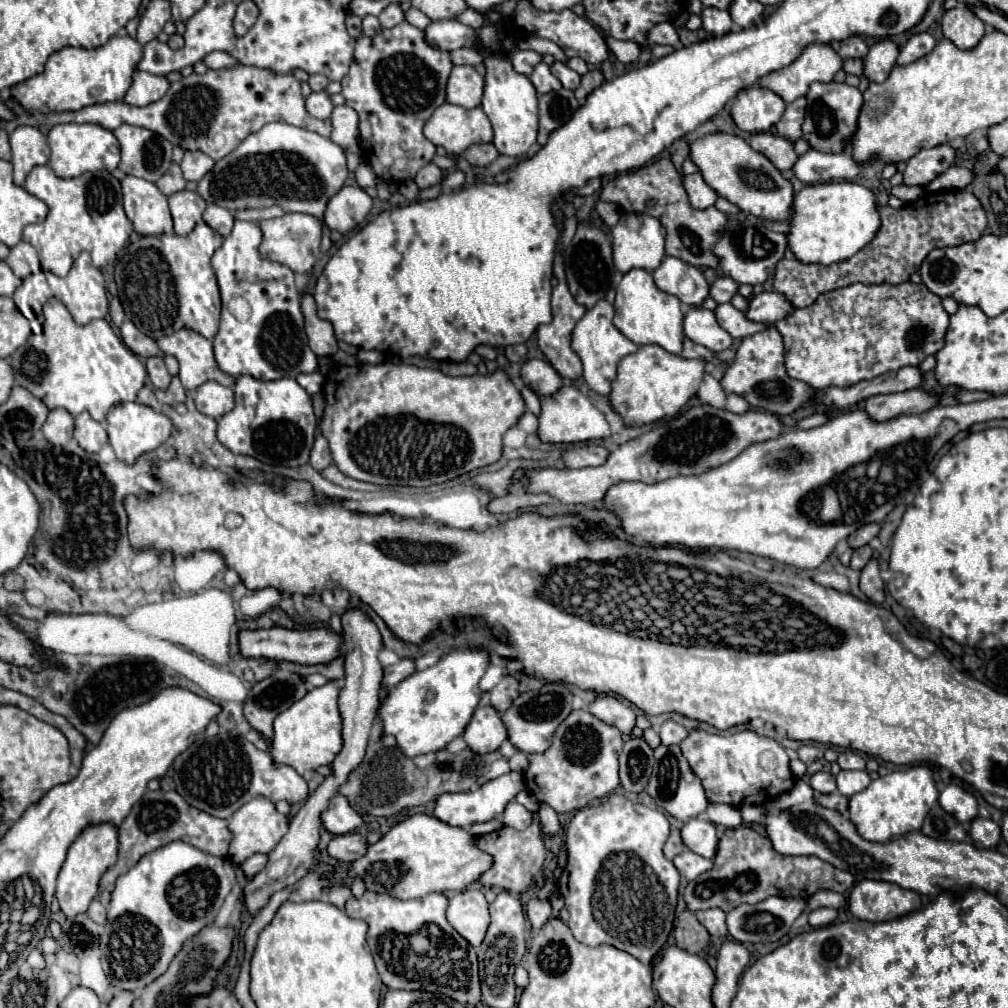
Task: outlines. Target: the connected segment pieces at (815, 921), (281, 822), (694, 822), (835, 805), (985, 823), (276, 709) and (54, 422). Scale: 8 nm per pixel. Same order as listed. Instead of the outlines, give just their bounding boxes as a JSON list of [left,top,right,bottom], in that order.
[[809,909,837,927],[229,797,289,865],[681,819,717,859],[815,791,849,817],[969,817,1001,849],[245,675,307,743],[43,409,73,445]]

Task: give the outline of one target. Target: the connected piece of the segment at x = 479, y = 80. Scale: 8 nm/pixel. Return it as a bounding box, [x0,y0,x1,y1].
[447,65,485,109]

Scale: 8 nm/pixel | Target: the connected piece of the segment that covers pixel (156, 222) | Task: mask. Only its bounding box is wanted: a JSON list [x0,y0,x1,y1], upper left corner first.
[121,175,173,235]

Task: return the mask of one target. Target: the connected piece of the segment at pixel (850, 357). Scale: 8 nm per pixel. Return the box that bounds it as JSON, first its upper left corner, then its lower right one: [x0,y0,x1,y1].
[775,281,949,389]

